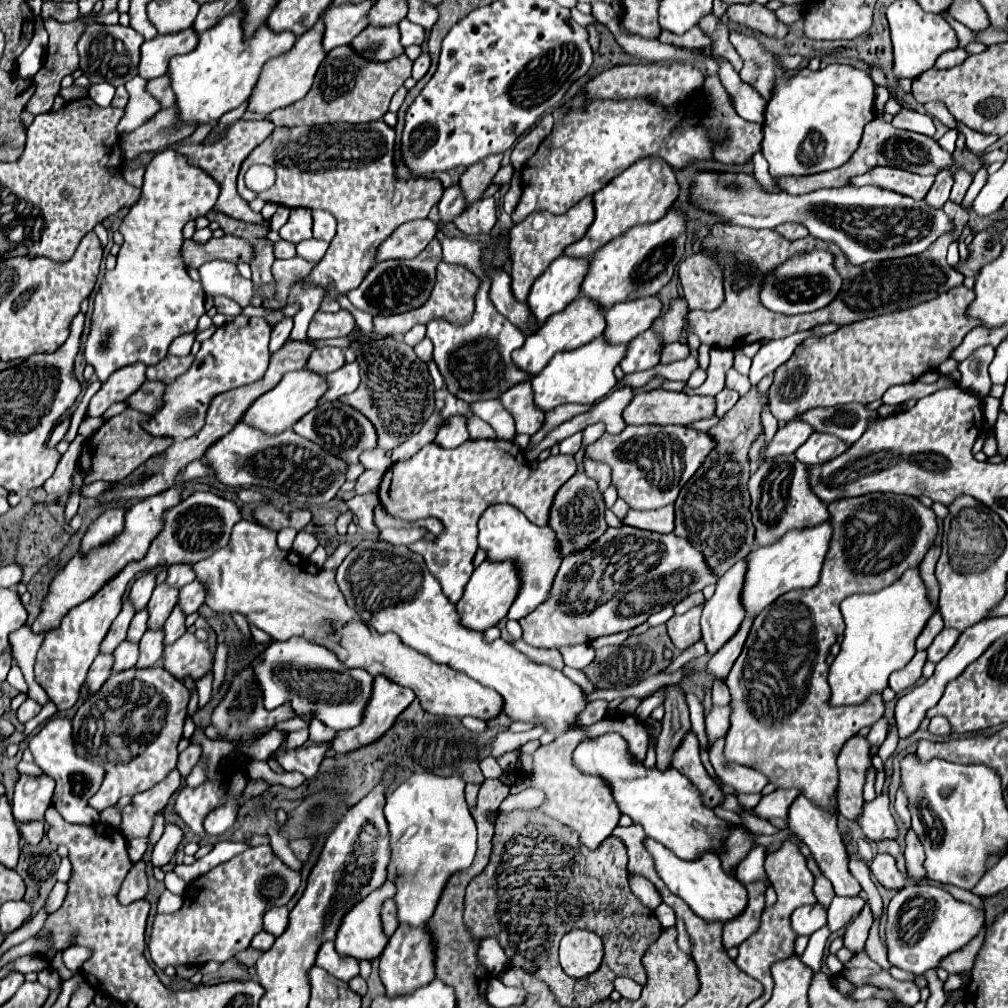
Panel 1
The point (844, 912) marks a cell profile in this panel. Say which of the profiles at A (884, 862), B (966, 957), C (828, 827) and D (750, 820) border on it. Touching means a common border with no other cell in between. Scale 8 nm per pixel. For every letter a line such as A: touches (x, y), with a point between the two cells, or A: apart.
A: apart
B: apart
C: touches (846, 896)
D: apart

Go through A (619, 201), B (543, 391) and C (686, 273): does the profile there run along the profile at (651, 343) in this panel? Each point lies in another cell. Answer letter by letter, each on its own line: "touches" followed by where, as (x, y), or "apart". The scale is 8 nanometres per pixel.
A: apart
B: touches (624, 354)
C: apart

